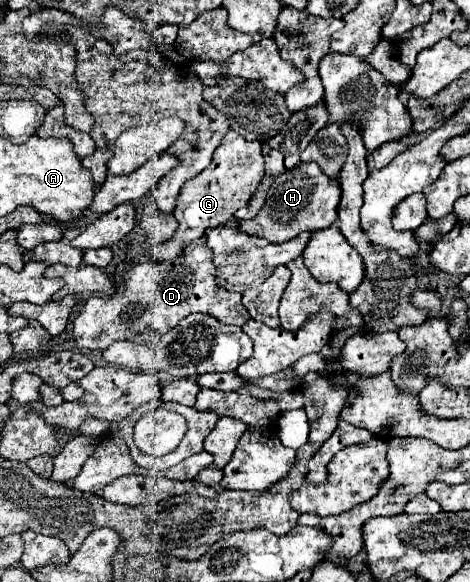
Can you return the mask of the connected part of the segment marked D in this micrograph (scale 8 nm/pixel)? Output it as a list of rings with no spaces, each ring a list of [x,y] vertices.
[[[203,241],[191,243],[175,261],[143,261],[133,265],[125,275],[123,293],[111,297],[91,297],[81,307],[81,313],[73,321],[73,337],[77,345],[85,349],[103,351],[121,339],[135,337],[147,341],[153,335],[163,335],[191,313],[207,313],[217,321],[239,327],[249,321],[249,313],[241,303],[241,293],[231,293],[217,283],[211,251]]]

